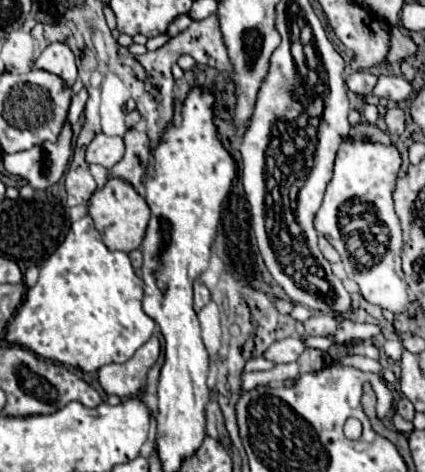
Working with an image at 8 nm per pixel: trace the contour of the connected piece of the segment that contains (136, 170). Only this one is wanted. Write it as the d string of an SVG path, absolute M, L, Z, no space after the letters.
M128 128L122 140L126 146L126 154L114 168L110 168L108 176L122 178L132 186L140 186L150 166L150 140L136 128Z

